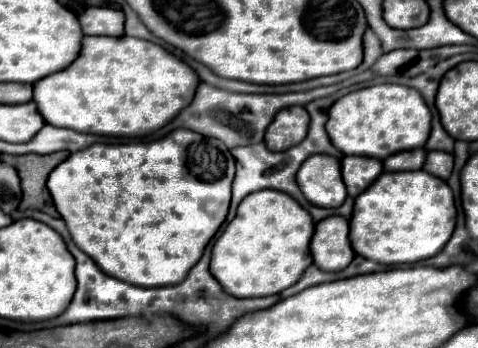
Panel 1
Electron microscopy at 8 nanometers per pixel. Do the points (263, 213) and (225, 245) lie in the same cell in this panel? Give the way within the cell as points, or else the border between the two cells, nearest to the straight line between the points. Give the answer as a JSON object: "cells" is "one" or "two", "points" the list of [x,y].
{"cells":"one","points":[[234,239]]}

